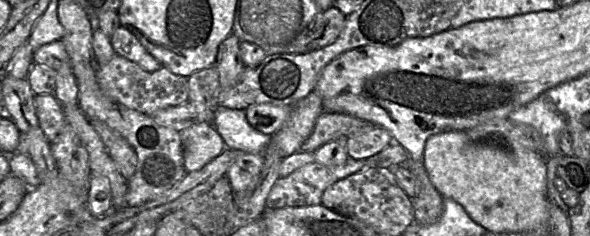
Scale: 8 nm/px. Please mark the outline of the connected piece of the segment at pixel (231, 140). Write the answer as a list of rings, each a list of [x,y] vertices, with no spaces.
[[[218,105],[214,127],[228,149],[262,154],[271,139],[271,135],[263,134],[249,124],[246,109],[230,109]]]

